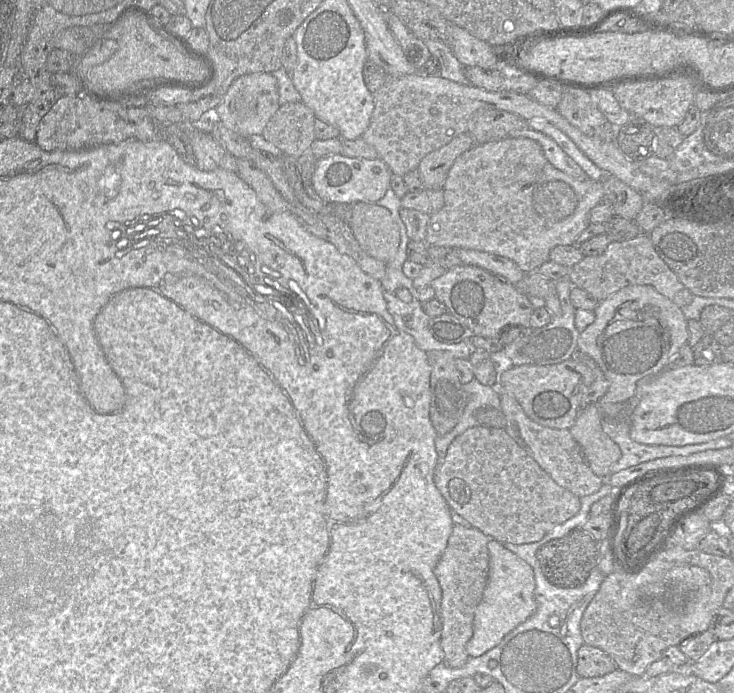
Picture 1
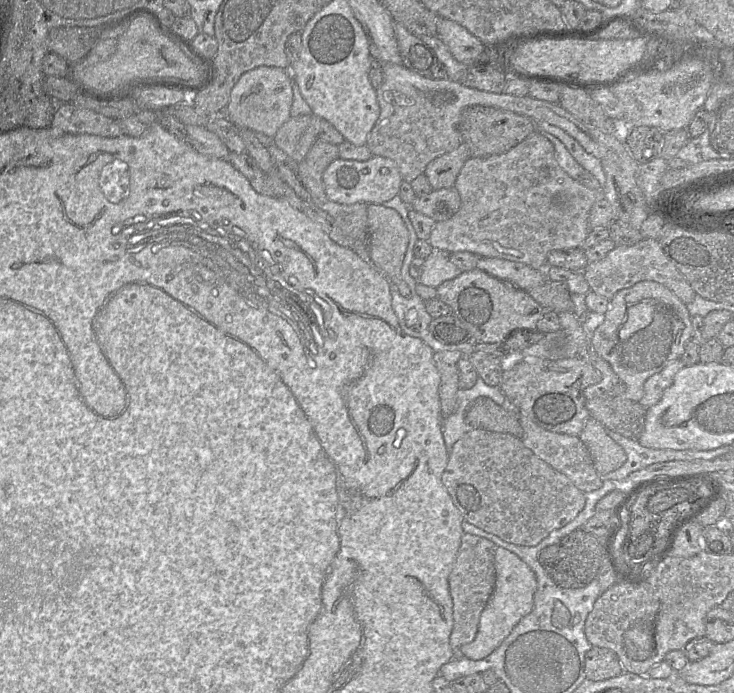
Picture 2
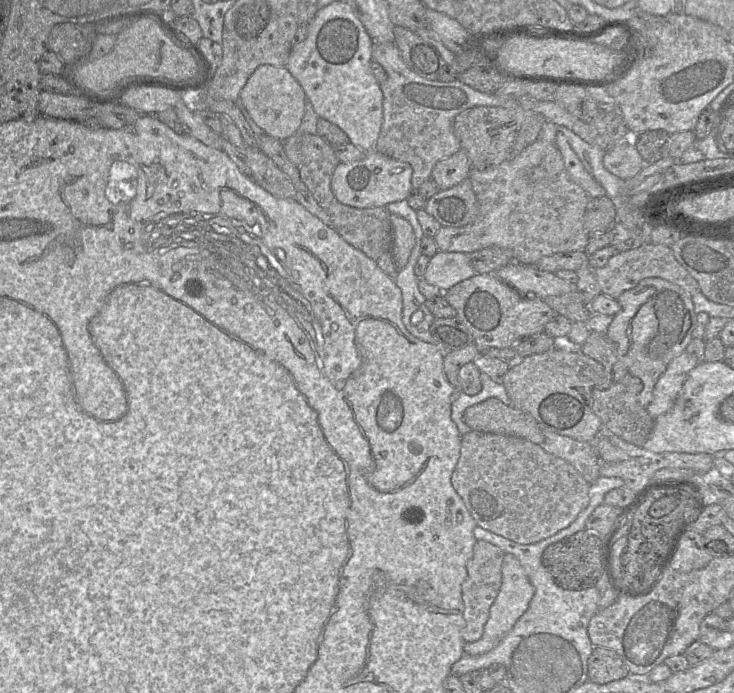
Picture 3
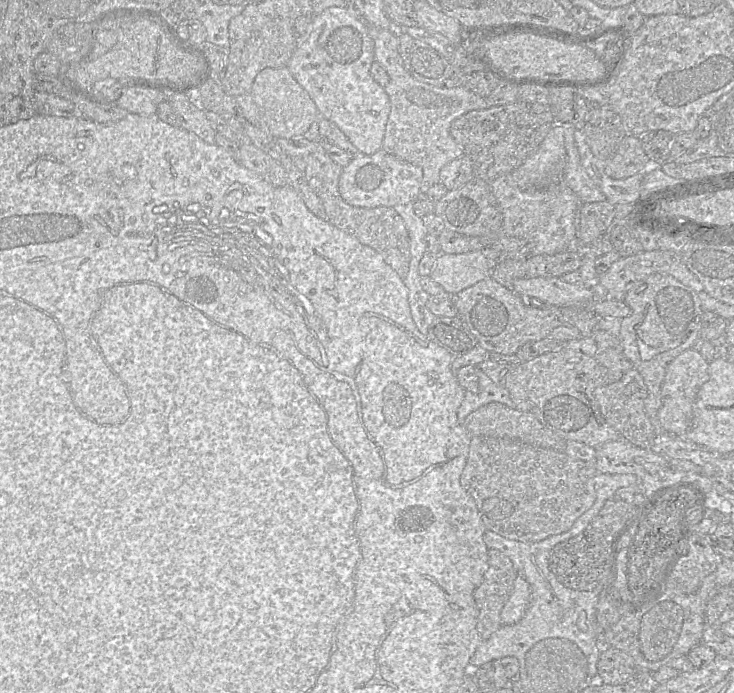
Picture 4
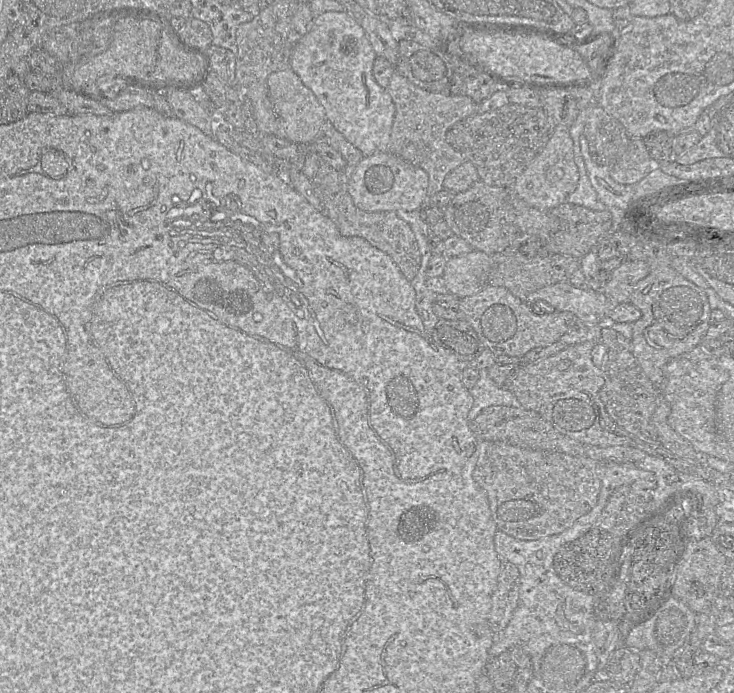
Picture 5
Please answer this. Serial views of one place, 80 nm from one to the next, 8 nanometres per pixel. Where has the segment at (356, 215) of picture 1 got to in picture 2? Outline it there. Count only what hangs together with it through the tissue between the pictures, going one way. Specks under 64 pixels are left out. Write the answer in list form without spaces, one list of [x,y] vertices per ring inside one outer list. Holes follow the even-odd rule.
[[[368,204],[368,251],[373,265],[388,279],[399,278],[409,244],[409,231],[399,213],[382,204]]]

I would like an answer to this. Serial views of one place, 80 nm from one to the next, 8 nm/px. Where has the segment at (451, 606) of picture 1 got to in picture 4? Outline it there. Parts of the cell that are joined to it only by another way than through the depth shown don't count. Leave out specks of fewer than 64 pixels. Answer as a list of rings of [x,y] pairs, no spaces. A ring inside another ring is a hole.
[[[488,550],[488,568],[473,594],[479,610],[476,628],[483,640],[502,626],[501,611],[513,591],[517,575],[509,557],[498,550]]]

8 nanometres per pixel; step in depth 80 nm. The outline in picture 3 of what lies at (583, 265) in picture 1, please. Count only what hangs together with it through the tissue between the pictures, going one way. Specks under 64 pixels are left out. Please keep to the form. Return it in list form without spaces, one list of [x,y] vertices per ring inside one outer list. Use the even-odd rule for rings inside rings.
[[[642,244],[636,249],[618,252],[604,267],[593,271],[601,293],[616,300],[623,292],[636,287],[641,280],[651,277],[659,277],[676,284],[691,296],[701,292],[698,282],[676,260],[672,249],[661,244]]]

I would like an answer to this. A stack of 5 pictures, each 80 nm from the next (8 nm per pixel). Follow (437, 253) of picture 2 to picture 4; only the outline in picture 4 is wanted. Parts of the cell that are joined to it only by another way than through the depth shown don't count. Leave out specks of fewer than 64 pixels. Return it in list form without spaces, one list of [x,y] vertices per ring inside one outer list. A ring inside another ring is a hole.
[[[472,251],[460,254],[445,254],[441,253],[433,266],[433,270],[429,277],[437,282],[444,292],[455,295],[460,291],[490,277],[489,262],[483,251]]]

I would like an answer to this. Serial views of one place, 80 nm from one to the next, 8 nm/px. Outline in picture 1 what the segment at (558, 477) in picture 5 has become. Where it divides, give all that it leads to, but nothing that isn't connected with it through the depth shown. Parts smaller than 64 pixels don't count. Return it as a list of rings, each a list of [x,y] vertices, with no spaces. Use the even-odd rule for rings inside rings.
[[[474,426],[456,437],[450,444],[442,464],[437,465],[434,480],[436,487],[445,498],[452,513],[457,513],[459,516],[467,520],[472,527],[480,530],[485,535],[492,537],[500,543],[506,542],[520,545],[540,541],[548,532],[553,530],[555,526],[564,523],[576,515],[581,506],[580,497],[558,485],[551,476],[539,466],[532,456],[524,448],[518,445],[503,428]]]

